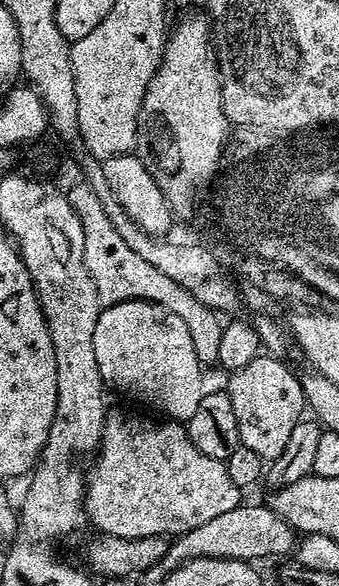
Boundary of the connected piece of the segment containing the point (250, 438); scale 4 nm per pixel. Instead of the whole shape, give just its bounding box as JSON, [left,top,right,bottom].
[225,356,305,464]

